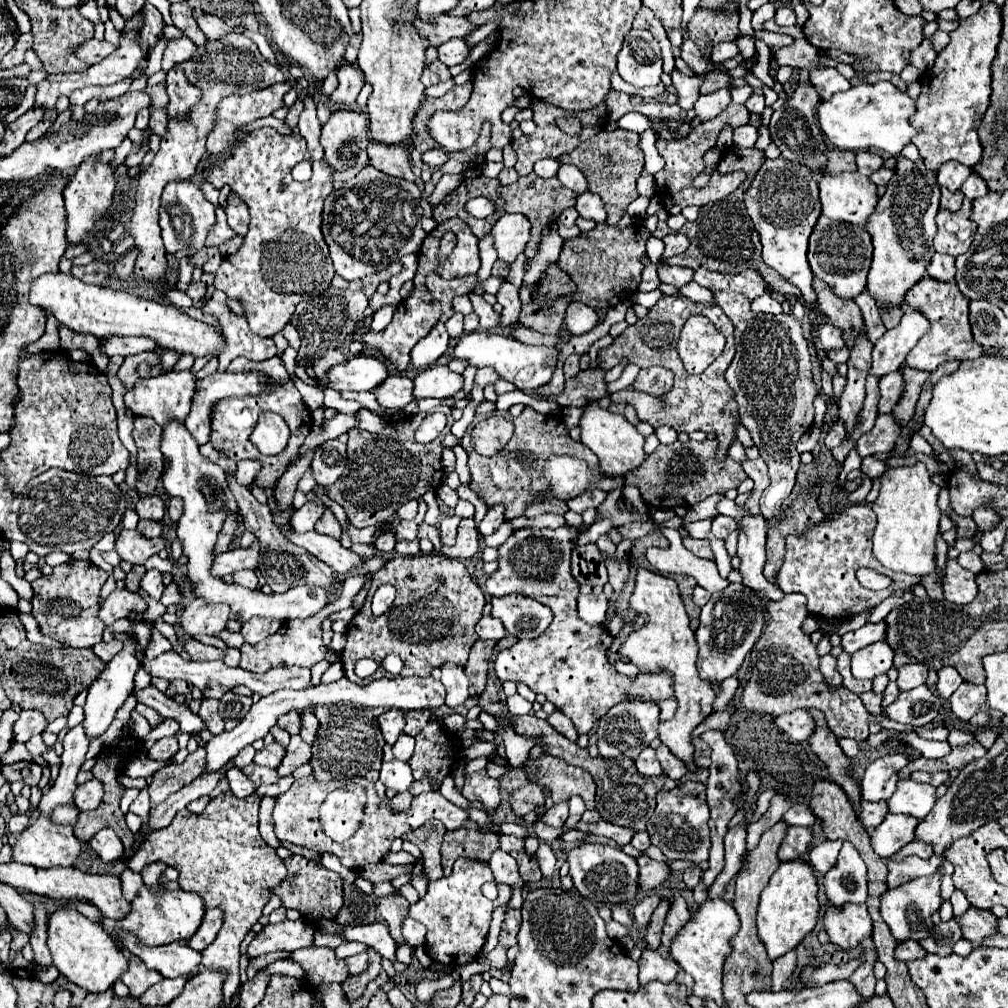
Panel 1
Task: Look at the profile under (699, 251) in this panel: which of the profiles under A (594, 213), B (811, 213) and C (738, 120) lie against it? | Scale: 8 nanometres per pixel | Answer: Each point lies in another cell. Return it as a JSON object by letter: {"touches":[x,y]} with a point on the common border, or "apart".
{"A":"apart","B":{"touches":[760,239]},"C":{"touches":[731,192]}}

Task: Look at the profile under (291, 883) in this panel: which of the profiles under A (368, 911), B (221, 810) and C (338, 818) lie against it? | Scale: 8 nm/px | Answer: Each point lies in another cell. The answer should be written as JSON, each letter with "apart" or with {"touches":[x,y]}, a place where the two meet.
{"A":{"touches":[342,901]},"B":{"touches":[283,878]},"C":"apart"}

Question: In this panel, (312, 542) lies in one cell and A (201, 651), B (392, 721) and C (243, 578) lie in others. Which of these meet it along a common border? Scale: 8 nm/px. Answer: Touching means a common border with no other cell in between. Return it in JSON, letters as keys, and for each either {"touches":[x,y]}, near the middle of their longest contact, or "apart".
{"A":"apart","B":"apart","C":"apart"}

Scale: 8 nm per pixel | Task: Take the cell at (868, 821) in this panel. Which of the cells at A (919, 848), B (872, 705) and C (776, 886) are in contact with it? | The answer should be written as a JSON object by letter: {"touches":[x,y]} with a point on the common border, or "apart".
{"A":"apart","B":"apart","C":"apart"}

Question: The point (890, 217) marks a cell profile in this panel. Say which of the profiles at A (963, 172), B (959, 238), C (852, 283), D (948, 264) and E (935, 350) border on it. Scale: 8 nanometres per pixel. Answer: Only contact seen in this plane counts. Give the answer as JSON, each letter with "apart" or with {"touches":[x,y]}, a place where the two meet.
{"A":{"touches":[936,180]},"B":{"touches":[936,230]},"C":{"touches":[871,256]},"D":{"touches":[928,264]},"E":{"touches":[910,289]}}

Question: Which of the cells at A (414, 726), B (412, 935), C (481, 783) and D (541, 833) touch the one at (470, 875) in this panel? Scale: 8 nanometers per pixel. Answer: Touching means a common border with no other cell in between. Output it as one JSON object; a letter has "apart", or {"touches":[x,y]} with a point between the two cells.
{"A":"apart","B":{"touches":[422,924]},"C":"apart","D":"apart"}

